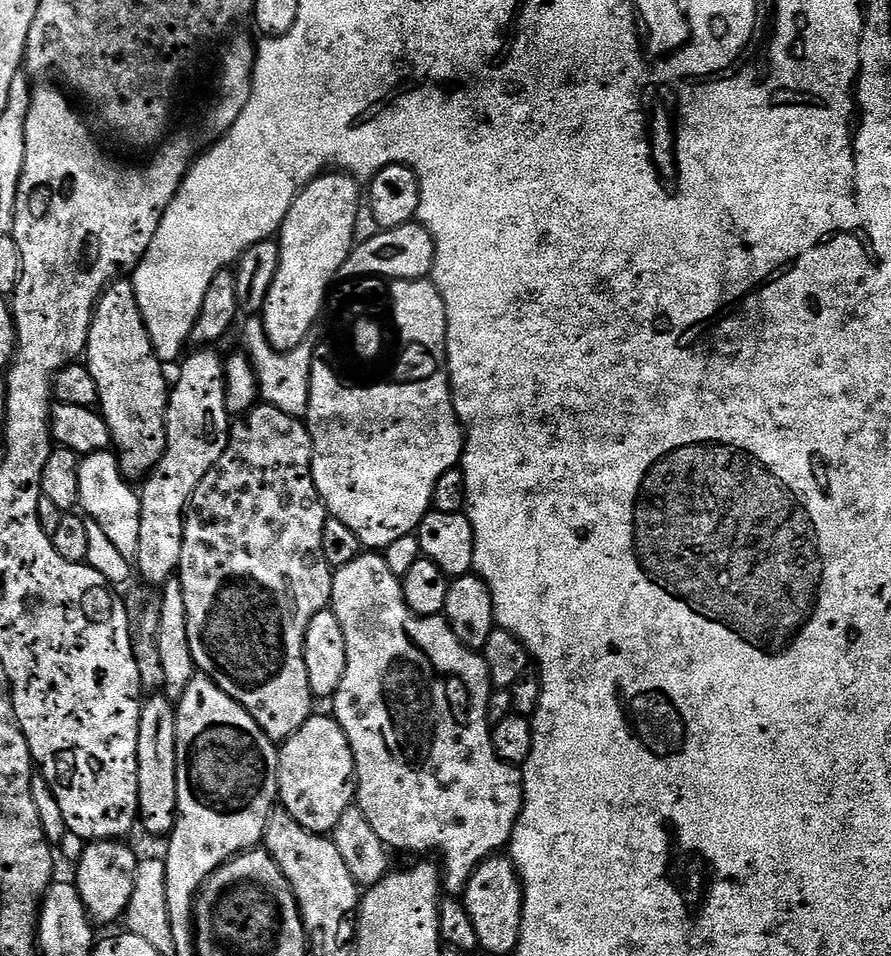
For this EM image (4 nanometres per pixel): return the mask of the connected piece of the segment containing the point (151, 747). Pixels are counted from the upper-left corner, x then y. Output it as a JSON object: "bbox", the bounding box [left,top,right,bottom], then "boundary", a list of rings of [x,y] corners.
{"bbox":[138,694,178,837],"boundary":[[[152,694],[143,701],[138,726],[138,824],[152,836],[167,837],[176,824],[178,774],[176,773],[176,704],[167,695]]]}

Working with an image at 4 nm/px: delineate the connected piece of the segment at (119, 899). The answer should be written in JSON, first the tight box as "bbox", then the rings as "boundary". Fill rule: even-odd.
{"bbox":[76,840,138,925],"boundary":[[[94,840],[83,845],[84,853],[76,864],[76,889],[84,897],[84,908],[97,925],[112,924],[128,910],[130,894],[134,894],[134,878],[138,855],[124,842]],[[100,923],[100,924],[99,924]]]}

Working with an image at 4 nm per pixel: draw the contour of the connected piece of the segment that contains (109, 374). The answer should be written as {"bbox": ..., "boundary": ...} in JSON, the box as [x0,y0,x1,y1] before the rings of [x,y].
{"bbox":[86,282,170,481],"boundary":[[[116,282],[101,296],[92,313],[92,325],[86,349],[86,367],[98,390],[98,411],[112,435],[112,444],[120,455],[120,468],[129,481],[147,477],[160,465],[168,445],[168,398],[170,380],[164,377],[165,365],[157,358],[150,334],[138,310],[136,290],[131,283]]]}

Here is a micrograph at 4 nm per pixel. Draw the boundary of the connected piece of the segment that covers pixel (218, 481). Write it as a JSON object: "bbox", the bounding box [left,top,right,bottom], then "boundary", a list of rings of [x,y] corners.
{"bbox":[178,406,334,742],"boundary":[[[257,406],[243,417],[241,424],[233,423],[228,445],[218,467],[210,473],[192,496],[192,503],[184,521],[184,541],[178,579],[186,598],[186,634],[190,638],[190,654],[197,669],[209,676],[234,702],[238,702],[258,722],[258,726],[273,742],[283,742],[293,736],[314,715],[314,697],[310,690],[310,678],[306,674],[304,643],[306,630],[319,612],[332,603],[332,578],[334,570],[322,554],[322,530],[330,519],[330,513],[320,499],[312,477],[312,439],[305,421],[287,416],[286,413],[269,406]]]}

